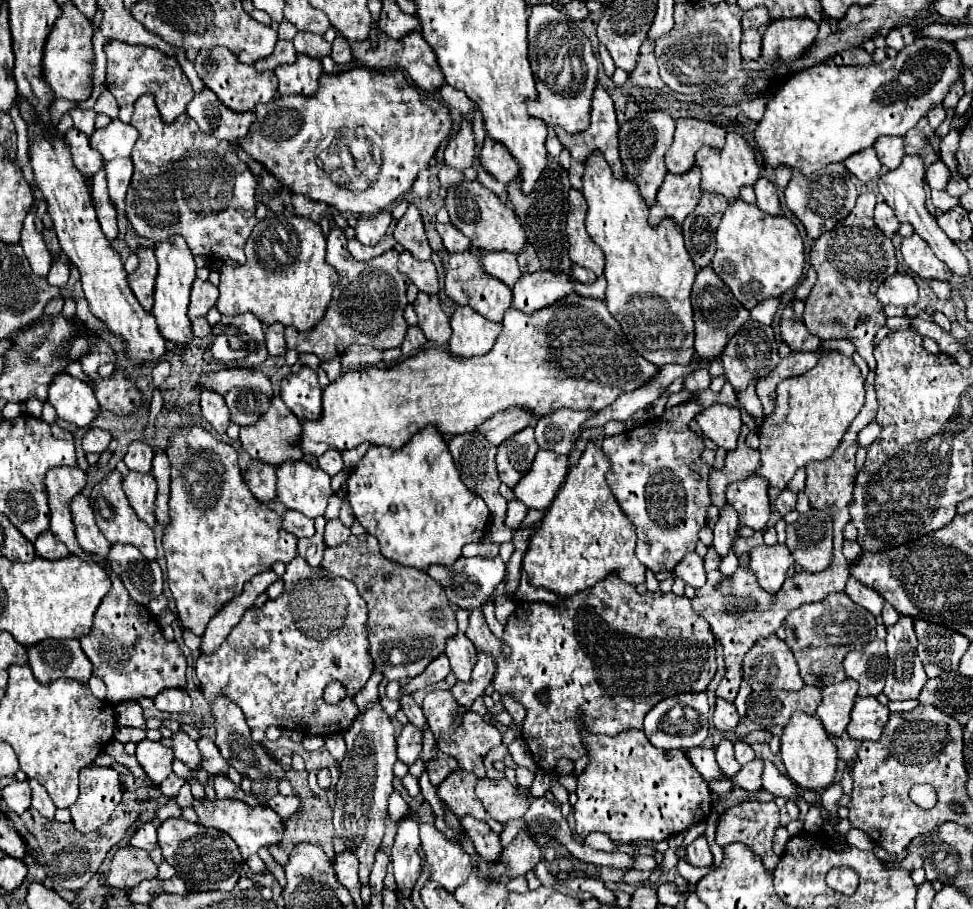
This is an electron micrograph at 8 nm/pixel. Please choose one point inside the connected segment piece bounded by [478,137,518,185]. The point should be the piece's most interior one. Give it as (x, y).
(493, 158)

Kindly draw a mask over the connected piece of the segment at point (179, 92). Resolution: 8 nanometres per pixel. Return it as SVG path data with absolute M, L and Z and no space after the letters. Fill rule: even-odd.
M110 41L104 45L108 67L106 67L106 85L108 91L116 97L118 105L134 103L140 95L154 95L156 107L162 113L164 123L172 123L178 115L186 113L186 105L192 101L194 91L190 87L188 77L180 69L176 57L166 55L164 51L156 47L144 47L144 45L128 45L122 41Z

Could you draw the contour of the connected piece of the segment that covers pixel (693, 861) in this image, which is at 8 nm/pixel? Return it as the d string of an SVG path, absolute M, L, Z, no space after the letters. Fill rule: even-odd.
M698 837L694 843L690 843L686 847L686 855L688 855L688 863L694 867L710 867L712 865L712 853L708 849L706 837Z

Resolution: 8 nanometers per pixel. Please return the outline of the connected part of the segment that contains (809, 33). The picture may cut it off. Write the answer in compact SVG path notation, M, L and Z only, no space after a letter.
M782 17L770 21L762 37L762 59L766 65L774 61L794 61L816 39L818 25L808 17Z

